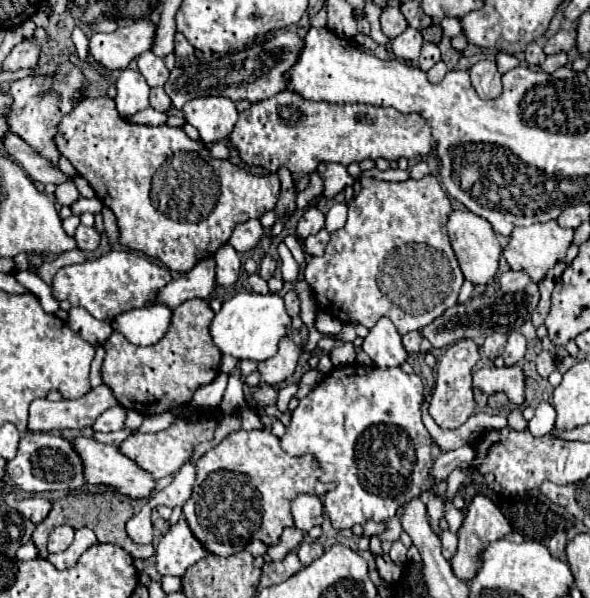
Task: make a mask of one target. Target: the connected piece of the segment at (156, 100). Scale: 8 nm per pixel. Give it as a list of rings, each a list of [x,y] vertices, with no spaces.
[[[161,87],[151,89],[149,101],[151,101],[151,107],[157,111],[169,111],[169,107],[171,107],[171,99],[167,97],[167,93]]]

